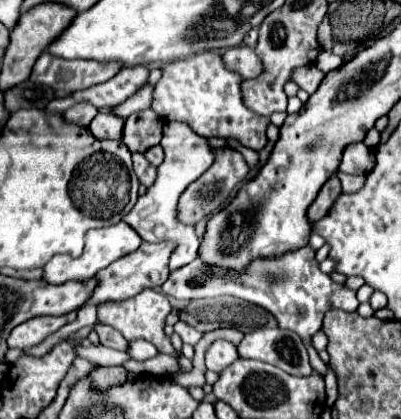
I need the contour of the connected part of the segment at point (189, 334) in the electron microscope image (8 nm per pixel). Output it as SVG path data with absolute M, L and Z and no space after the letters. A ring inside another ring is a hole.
M177 322L173 328L175 328L175 332L181 336L181 340L183 340L185 344L195 346L195 344L197 344L197 342L203 338L203 334L201 334L199 330L195 330L195 328L187 326L185 322Z

